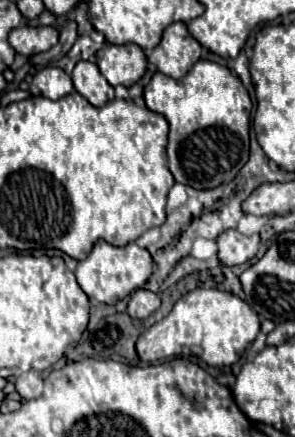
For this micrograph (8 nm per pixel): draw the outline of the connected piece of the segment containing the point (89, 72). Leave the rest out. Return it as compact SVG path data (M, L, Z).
M79 61L71 73L71 79L77 93L81 93L95 107L101 107L115 99L113 87L107 83L101 71L97 71L97 65L91 61Z

